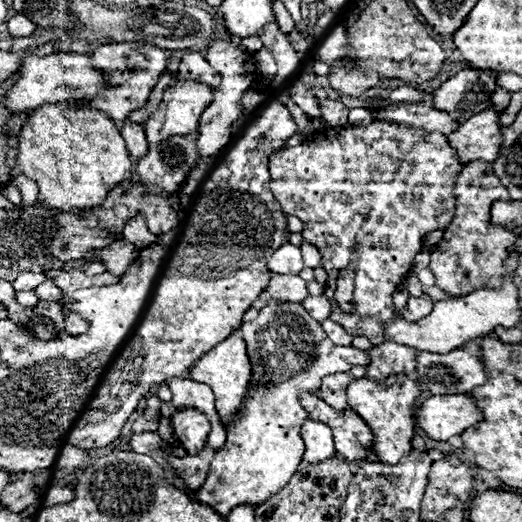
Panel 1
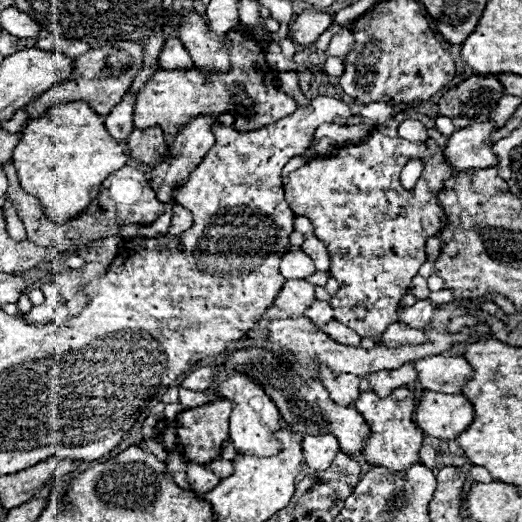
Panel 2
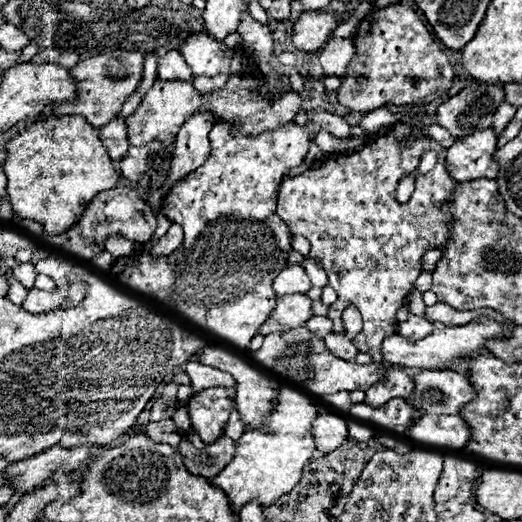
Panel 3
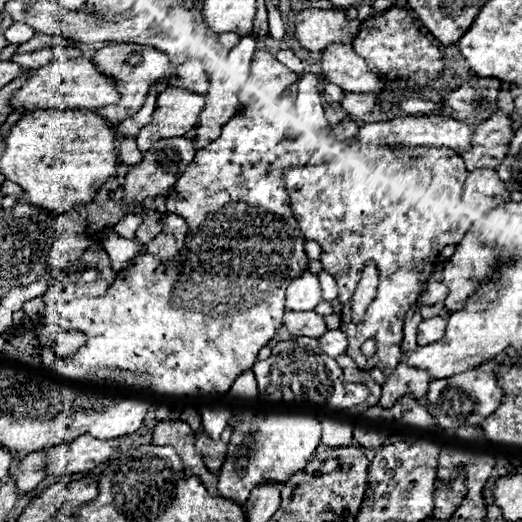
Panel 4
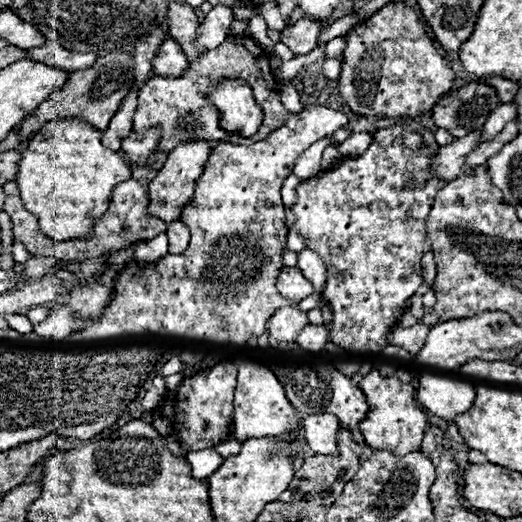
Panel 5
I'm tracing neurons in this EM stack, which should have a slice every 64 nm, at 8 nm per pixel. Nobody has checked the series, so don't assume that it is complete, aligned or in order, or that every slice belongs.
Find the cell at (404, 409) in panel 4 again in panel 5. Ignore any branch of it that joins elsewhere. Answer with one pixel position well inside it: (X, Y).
(396, 423)

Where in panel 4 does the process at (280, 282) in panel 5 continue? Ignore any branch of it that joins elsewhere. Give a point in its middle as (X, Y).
(304, 294)

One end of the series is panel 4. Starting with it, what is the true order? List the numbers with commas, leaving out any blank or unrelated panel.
4, 1, 3, 2, 5

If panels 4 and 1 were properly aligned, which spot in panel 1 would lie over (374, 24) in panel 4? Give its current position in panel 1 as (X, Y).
(366, 10)

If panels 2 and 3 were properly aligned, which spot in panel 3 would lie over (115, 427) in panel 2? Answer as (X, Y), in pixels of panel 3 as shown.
(122, 410)

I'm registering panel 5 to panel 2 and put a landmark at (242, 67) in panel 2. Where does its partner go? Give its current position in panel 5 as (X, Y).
(241, 74)

